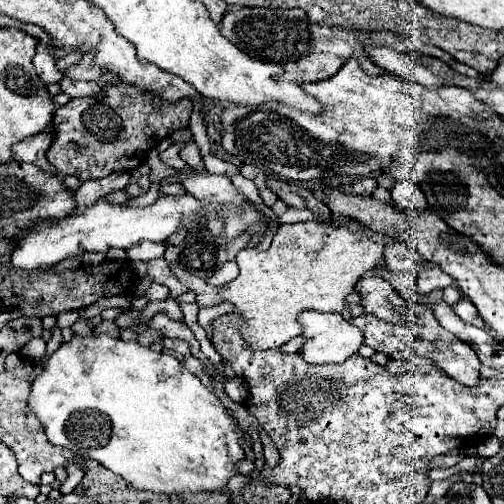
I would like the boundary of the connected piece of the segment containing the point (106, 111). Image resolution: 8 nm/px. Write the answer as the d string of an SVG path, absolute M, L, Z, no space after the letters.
M124 83L104 85L98 97L70 99L54 113L54 143L48 149L48 161L60 175L74 175L80 181L134 171L146 163L150 149L158 147L172 131L188 129L190 113L190 101L166 103L138 87Z

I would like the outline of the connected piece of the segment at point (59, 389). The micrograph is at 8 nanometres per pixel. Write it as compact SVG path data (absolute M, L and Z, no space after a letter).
M106 333L102 335L88 335L88 337L78 337L74 335L70 343L62 343L60 349L56 353L52 353L48 357L48 361L44 363L44 371L36 377L34 385L32 385L32 393L28 399L30 409L36 413L36 417L40 419L40 423L46 429L48 441L52 445L60 445L70 449L72 453L84 457L84 459L96 459L100 465L104 465L106 469L110 469L112 473L120 475L122 479L126 479L126 483L130 483L134 489L138 491L154 491L154 493L164 493L164 495L184 495L184 493L202 493L202 491L222 491L228 483L230 477L234 477L238 473L236 465L238 461L244 459L244 449L242 449L242 431L236 425L236 419L232 415L228 415L226 407L220 403L220 399L206 389L200 379L190 373L176 357L166 355L166 353L156 353L150 347L142 347L136 341L122 341L122 339L114 339Z

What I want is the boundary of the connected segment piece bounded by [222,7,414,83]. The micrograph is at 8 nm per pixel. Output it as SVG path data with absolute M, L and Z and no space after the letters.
M232 7L222 19L222 35L238 45L248 55L284 65L286 75L294 83L316 83L328 79L340 71L340 67L354 57L360 67L370 75L384 75L386 71L372 63L366 53L370 45L388 45L388 47L404 47L404 51L414 51L414 45L408 39L398 39L390 33L366 33L356 29L330 29L312 23L302 9L252 9L252 7Z

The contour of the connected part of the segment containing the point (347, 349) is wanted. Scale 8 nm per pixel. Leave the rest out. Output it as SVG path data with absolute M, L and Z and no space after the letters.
M302 311L300 325L302 325L302 337L304 337L304 345L300 349L300 355L306 363L312 363L312 365L342 363L350 355L354 355L360 349L360 345L364 343L362 331L358 327L354 327L350 321L346 321L340 313Z

